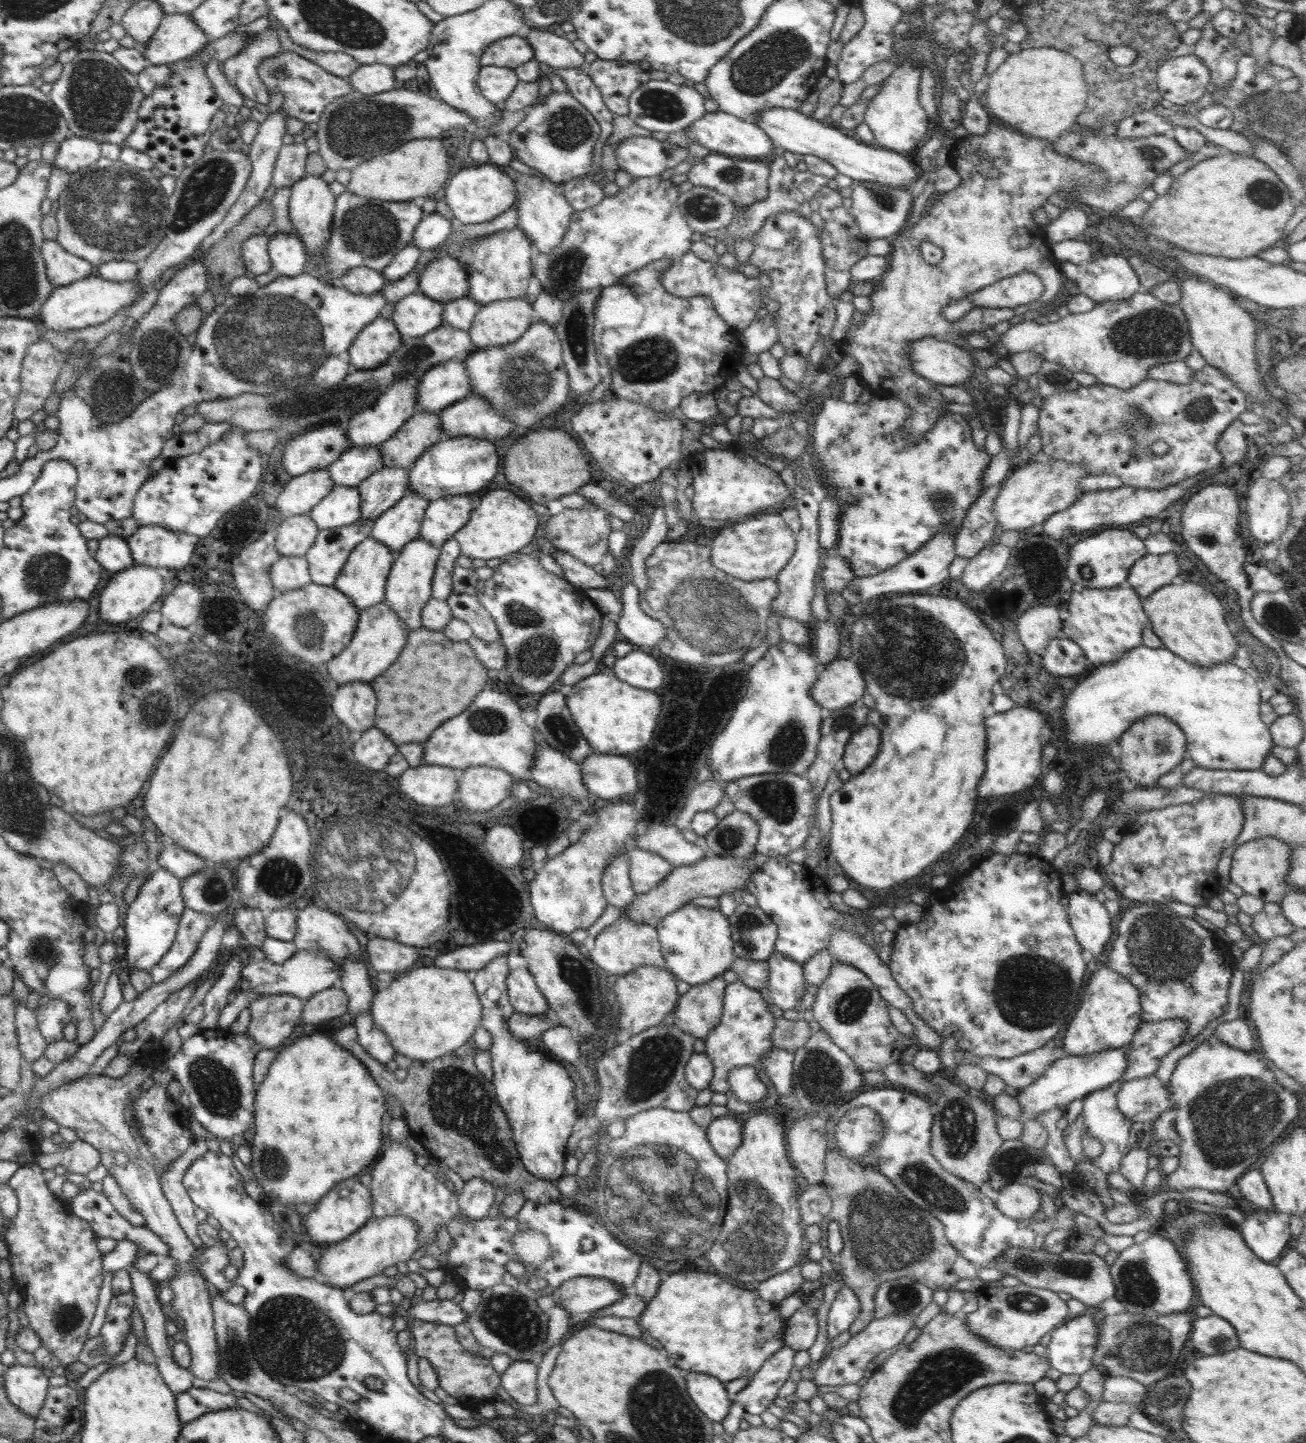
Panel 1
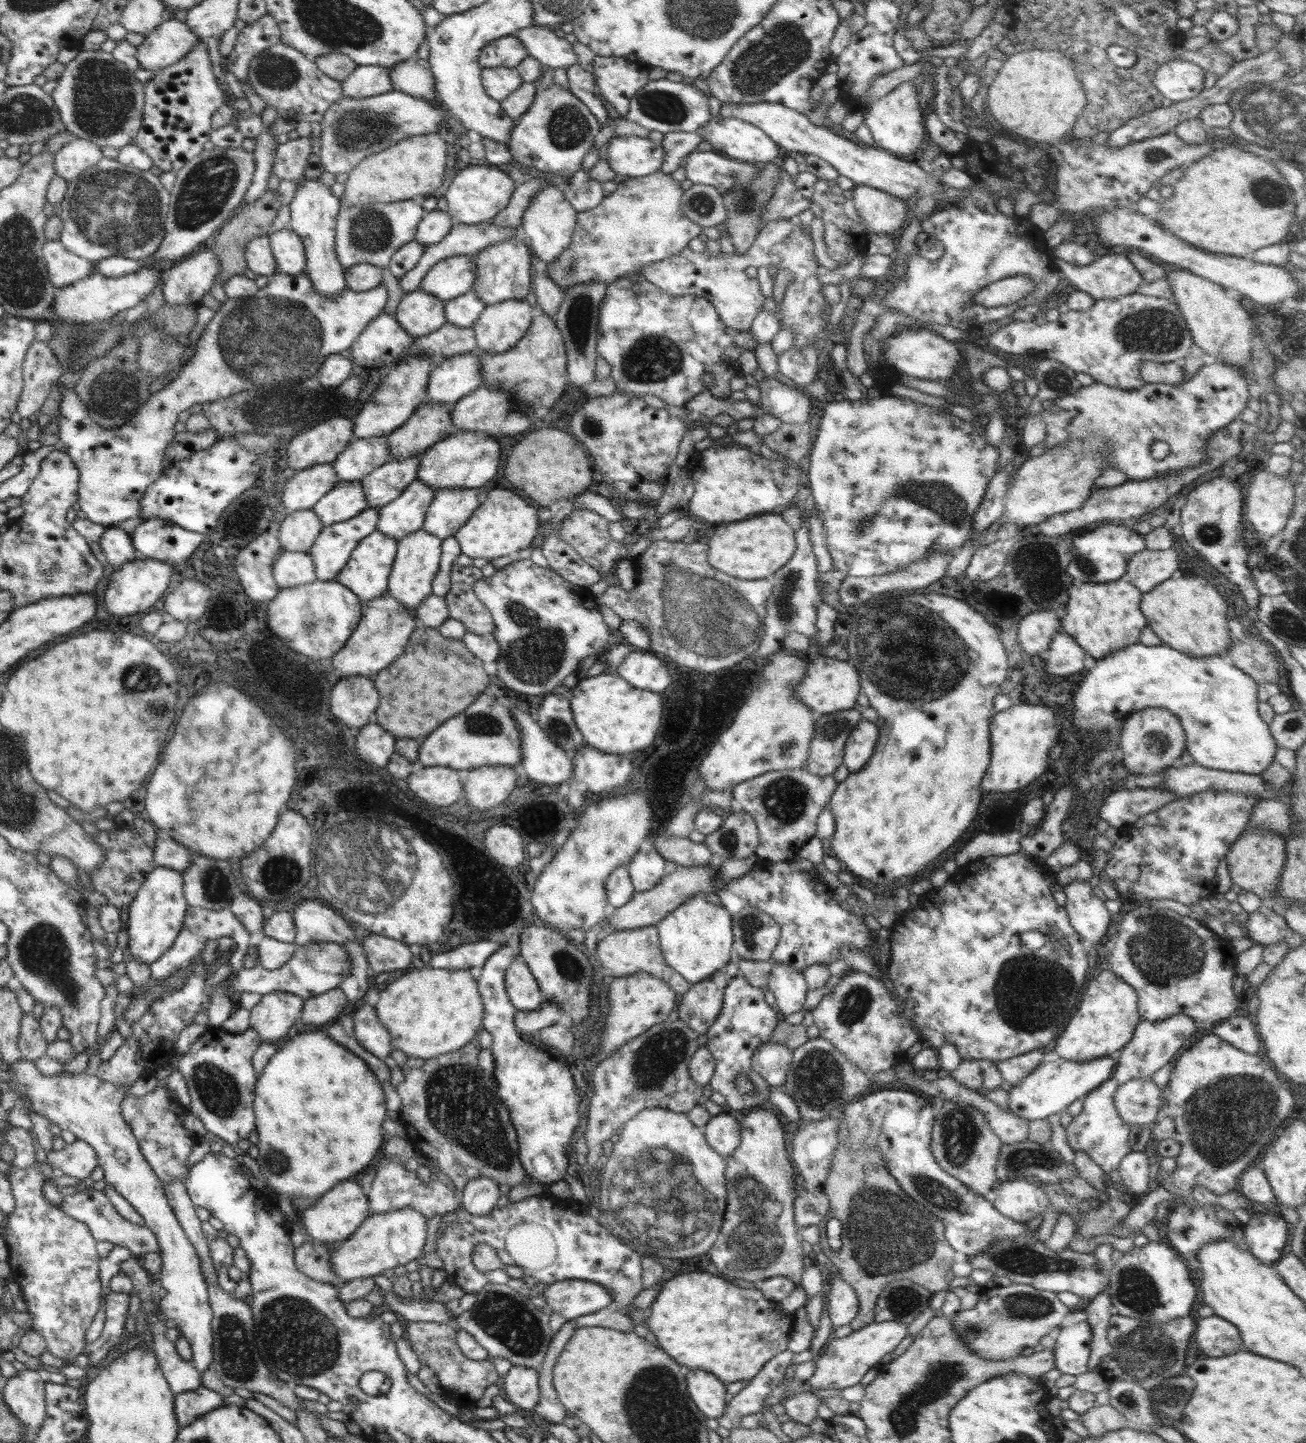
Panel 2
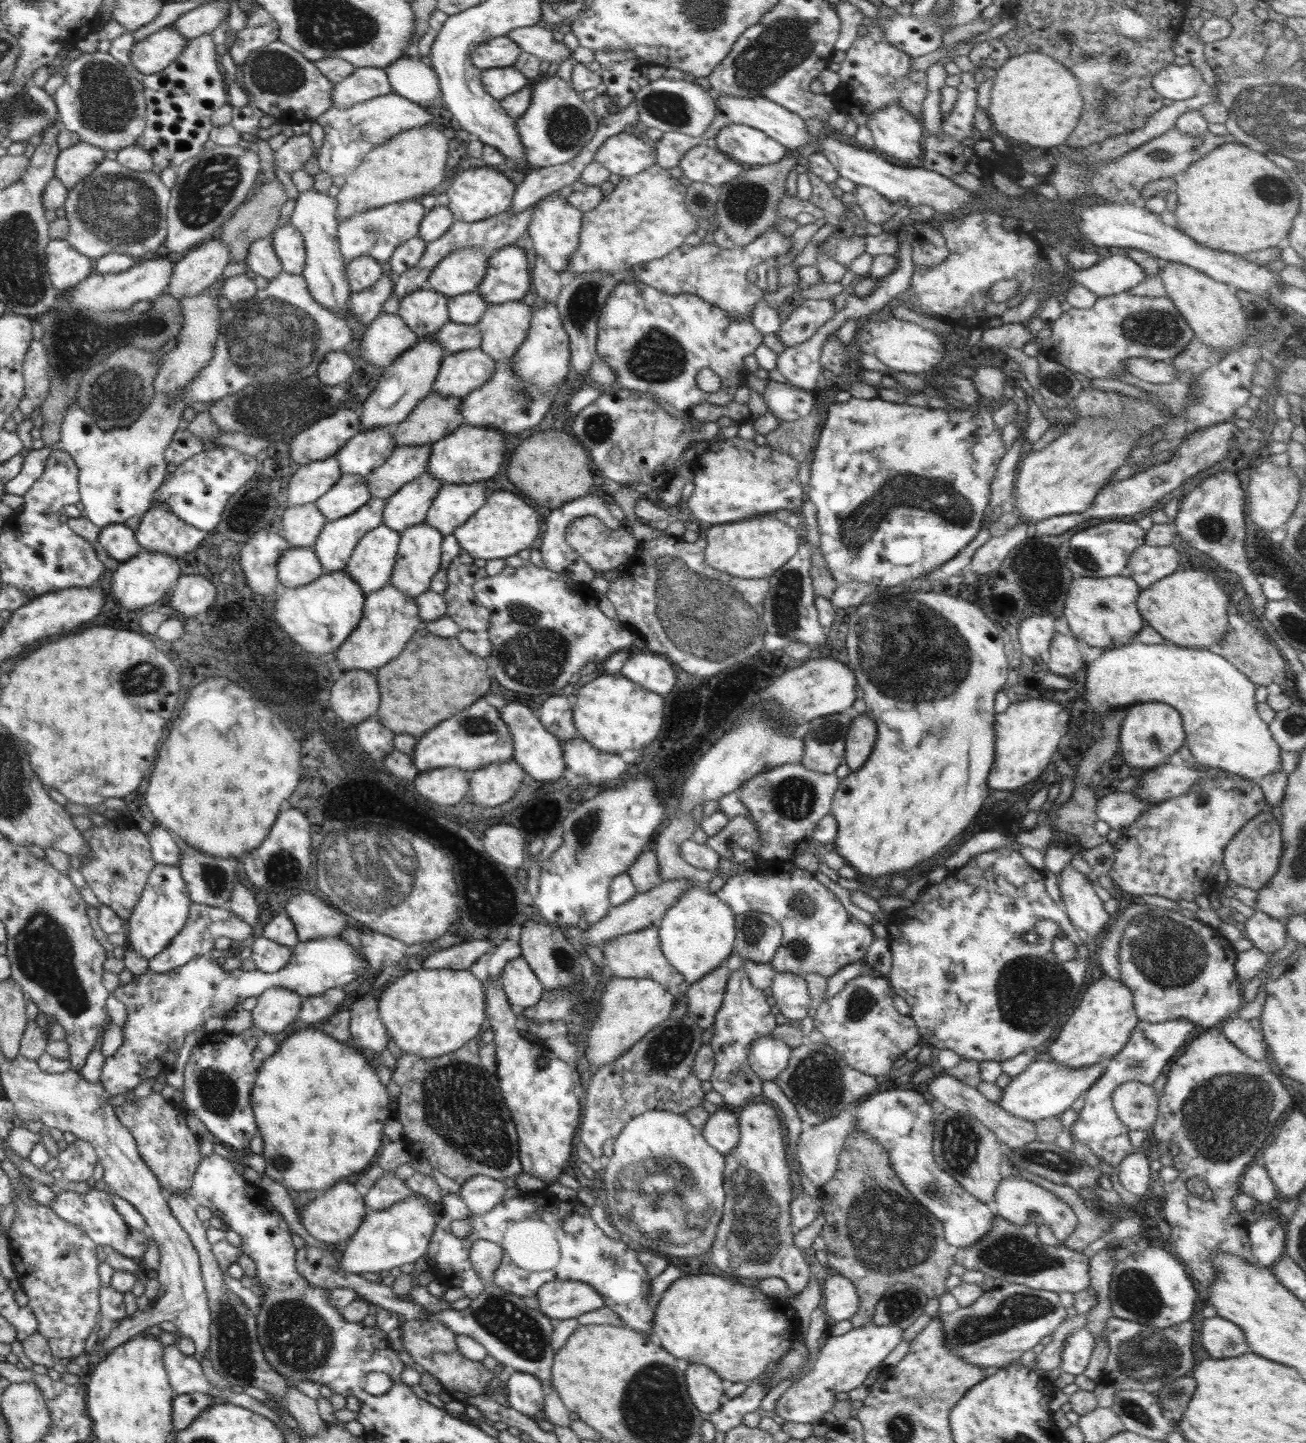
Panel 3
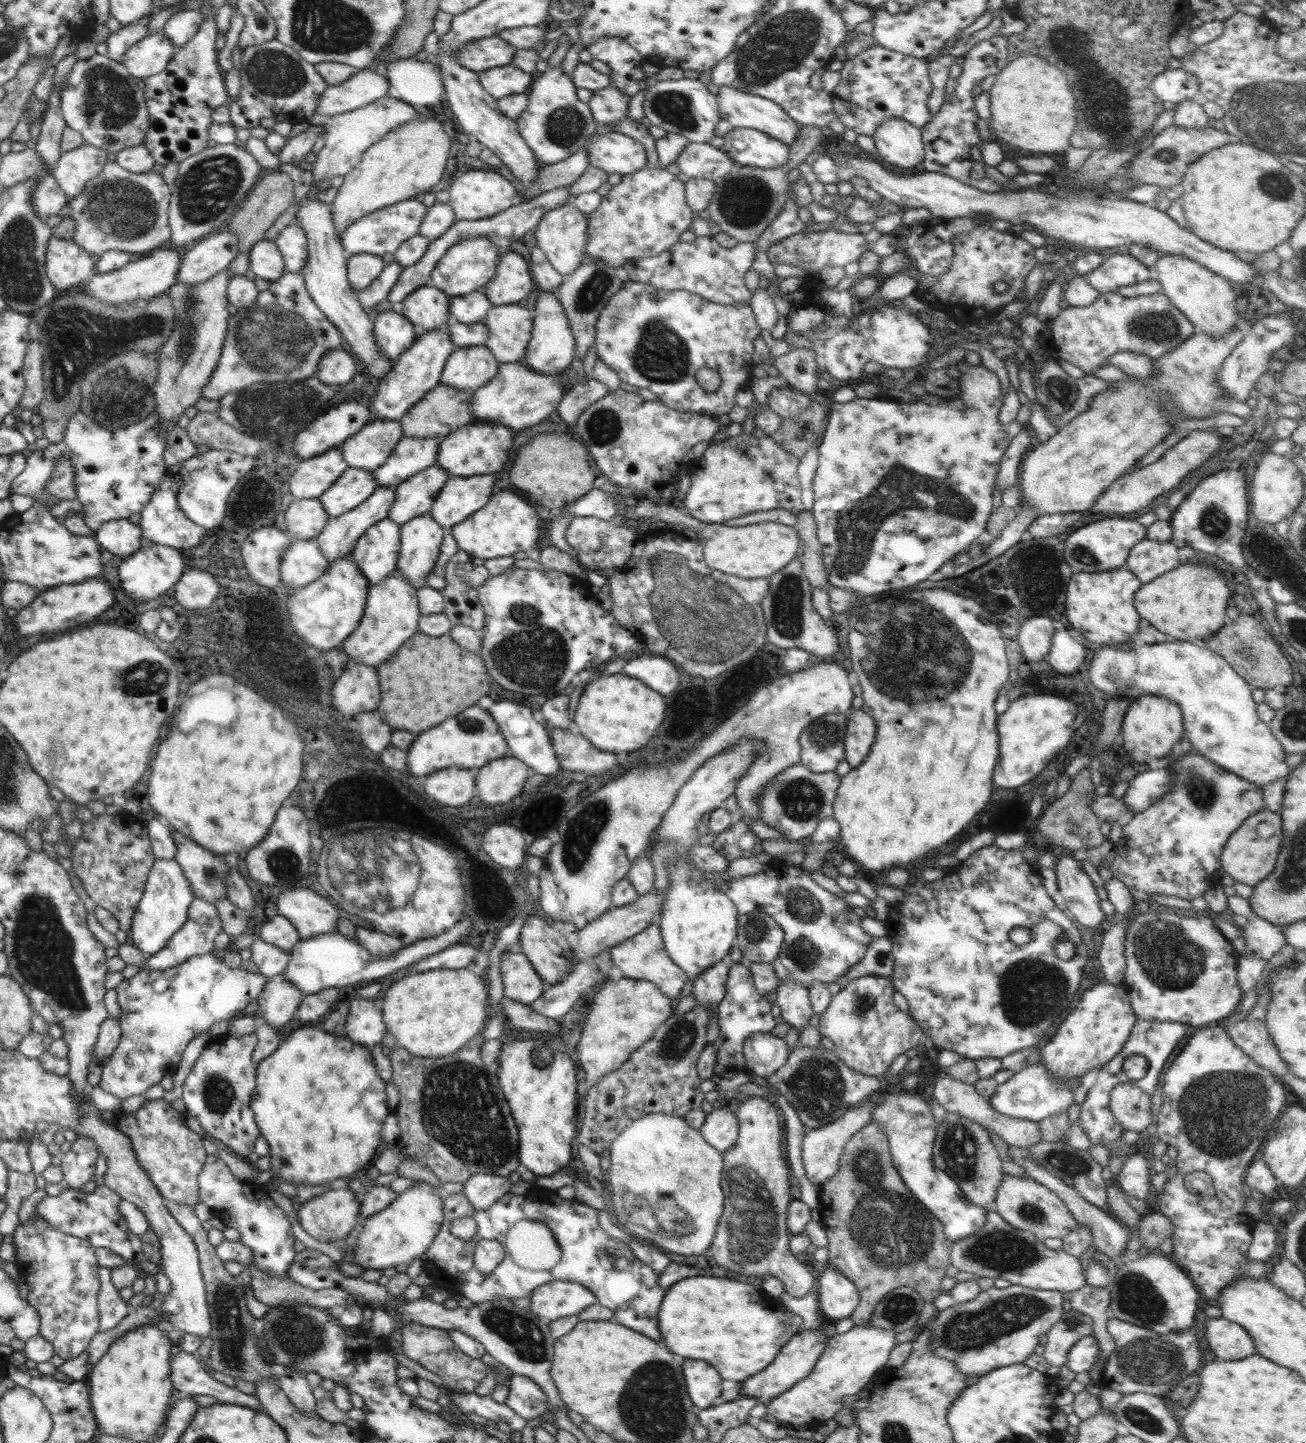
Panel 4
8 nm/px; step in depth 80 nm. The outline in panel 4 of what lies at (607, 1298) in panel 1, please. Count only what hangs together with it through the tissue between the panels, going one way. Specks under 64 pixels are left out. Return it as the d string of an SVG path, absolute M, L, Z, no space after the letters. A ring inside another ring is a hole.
M550 1281L538 1285L530 1293L529 1299L531 1312L549 1321L577 1315L597 1301L588 1288L568 1281Z

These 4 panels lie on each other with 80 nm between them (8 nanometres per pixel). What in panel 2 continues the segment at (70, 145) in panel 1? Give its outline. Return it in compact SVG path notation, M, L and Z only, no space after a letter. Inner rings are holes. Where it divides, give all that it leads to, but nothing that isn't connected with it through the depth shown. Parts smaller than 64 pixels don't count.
M72 137L59 151L53 153L55 174L67 181L79 178L85 170L98 164L103 157L97 144Z

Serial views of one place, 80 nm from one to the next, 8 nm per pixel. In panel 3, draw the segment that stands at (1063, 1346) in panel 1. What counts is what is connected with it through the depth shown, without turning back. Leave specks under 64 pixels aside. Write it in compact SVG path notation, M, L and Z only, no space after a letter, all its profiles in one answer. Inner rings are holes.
M1087 1327L1075 1330L1067 1338L1060 1356L1060 1360L1062 1360L1060 1363L1061 1372L1076 1377L1082 1374L1088 1366L1094 1347L1094 1337Z

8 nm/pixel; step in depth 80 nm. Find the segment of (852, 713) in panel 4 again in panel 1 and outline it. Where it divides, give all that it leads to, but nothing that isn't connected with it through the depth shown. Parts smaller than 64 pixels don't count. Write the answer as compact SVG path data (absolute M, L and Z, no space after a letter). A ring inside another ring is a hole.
M866 723L847 742L843 762L852 775L862 772L878 754L881 732L872 723Z

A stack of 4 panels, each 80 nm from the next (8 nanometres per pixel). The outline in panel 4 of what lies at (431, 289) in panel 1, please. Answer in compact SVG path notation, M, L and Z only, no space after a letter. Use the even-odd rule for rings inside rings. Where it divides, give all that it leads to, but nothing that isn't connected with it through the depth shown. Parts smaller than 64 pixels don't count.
M476 237L452 243L444 256L436 263L436 268L431 270L431 284L438 290L443 290L450 298L462 296L476 291L484 291L485 286L495 276L496 265L500 260L499 248L492 244L486 237Z

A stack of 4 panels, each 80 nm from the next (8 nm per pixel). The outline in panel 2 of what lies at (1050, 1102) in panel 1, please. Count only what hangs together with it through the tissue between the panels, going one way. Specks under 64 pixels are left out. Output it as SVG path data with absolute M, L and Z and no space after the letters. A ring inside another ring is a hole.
M1117 1054L1102 1056L1082 1062L1060 1058L1040 1063L1009 1091L1008 1111L1027 1121L1046 1119L1056 1113L1062 1114L1074 1100L1086 1096L1112 1076L1117 1063L1116 1056Z

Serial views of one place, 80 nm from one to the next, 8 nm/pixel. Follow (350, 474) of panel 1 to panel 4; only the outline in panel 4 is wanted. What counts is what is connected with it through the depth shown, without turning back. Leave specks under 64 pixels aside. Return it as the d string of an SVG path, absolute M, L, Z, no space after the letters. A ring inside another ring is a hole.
M372 420L341 445L348 468L373 472L384 465L397 443L403 438L400 422Z

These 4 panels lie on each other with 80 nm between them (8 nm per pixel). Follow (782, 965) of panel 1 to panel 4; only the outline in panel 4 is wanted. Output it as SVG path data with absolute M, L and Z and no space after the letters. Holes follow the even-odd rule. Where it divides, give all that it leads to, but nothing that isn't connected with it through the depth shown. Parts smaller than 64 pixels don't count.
M782 980L771 997L781 1008L785 1023L802 1032L814 1023L814 1012L809 999L809 989L795 980Z

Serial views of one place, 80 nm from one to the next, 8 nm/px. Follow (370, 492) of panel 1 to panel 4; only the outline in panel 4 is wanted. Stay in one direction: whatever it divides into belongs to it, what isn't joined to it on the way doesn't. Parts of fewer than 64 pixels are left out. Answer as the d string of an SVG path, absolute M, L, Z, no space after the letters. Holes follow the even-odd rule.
M402 438L384 462L372 472L377 486L395 487L436 464L439 438Z

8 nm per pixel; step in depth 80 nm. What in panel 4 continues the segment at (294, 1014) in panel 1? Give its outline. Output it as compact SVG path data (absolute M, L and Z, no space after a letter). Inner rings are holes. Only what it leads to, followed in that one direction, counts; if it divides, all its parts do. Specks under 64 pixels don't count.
M284 975L269 977L266 984L257 998L259 1009L255 1014L278 1030L290 1022L305 994L292 986Z

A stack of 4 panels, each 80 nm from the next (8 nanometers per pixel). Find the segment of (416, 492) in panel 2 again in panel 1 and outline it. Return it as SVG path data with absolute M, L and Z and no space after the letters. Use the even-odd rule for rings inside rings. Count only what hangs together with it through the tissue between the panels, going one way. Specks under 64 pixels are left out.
M408 491L394 506L374 522L371 535L382 546L398 554L408 542L419 538L421 524L429 502L418 493Z

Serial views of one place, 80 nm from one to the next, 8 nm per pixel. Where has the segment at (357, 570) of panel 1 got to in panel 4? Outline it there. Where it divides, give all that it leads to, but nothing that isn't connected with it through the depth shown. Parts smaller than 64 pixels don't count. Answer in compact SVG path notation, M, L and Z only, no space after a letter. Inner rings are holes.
M386 517L360 535L351 556L367 578L369 588L397 568L400 527Z

